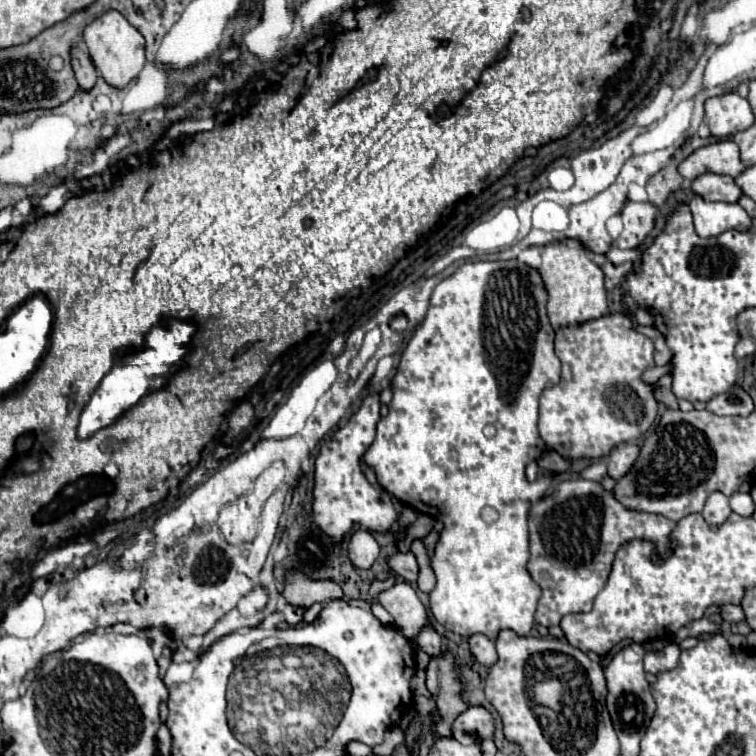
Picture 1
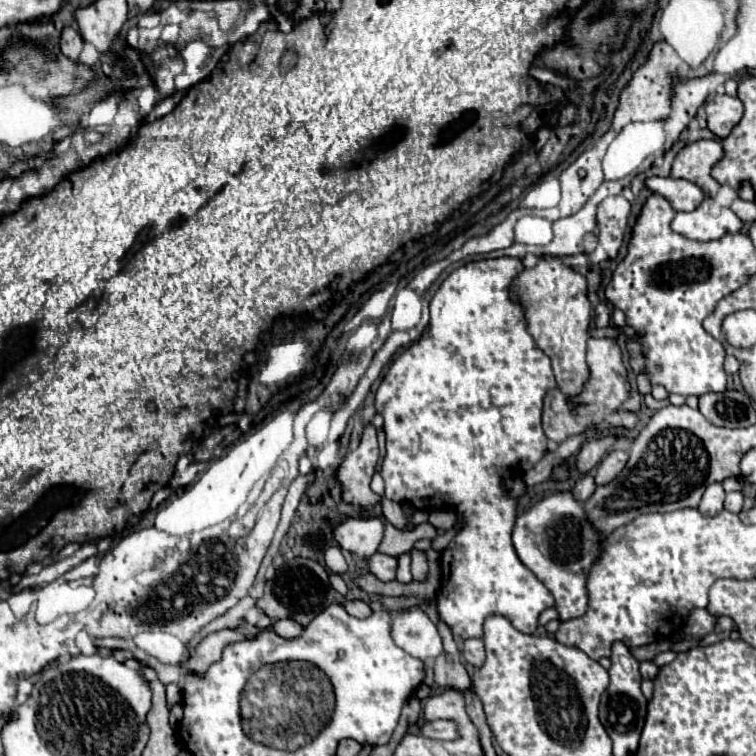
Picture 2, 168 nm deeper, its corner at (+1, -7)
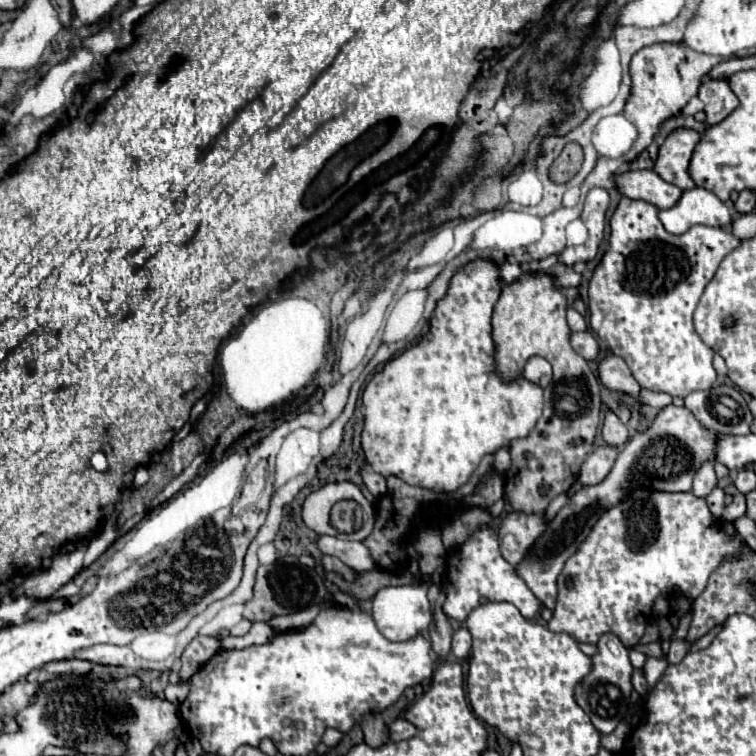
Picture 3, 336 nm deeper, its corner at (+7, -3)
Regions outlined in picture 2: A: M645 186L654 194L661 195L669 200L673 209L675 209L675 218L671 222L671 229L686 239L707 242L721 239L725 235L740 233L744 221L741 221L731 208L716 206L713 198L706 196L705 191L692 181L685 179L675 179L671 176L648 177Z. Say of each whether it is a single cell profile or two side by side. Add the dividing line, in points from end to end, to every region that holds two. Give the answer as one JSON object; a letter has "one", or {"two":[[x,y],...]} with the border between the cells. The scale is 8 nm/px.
{"A":{"two":[[706,196],[692,210],[676,212]]}}

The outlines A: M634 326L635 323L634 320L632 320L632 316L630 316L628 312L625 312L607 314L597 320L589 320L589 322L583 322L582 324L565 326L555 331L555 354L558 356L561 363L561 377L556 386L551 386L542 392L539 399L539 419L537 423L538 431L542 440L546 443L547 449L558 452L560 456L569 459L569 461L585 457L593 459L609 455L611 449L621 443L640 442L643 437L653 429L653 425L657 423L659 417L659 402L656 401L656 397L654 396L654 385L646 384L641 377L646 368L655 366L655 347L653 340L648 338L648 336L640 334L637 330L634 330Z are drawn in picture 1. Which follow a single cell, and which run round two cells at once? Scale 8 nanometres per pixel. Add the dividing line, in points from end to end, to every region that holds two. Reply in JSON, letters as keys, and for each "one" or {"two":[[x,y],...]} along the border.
{"A":"one"}

